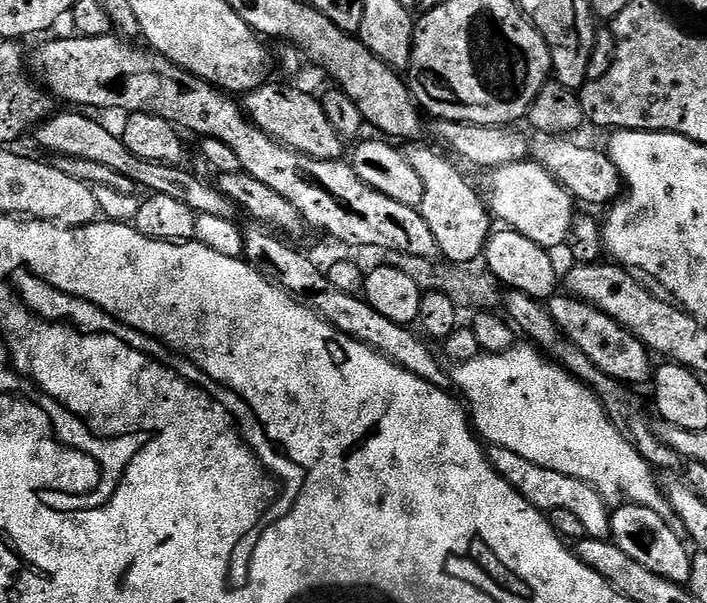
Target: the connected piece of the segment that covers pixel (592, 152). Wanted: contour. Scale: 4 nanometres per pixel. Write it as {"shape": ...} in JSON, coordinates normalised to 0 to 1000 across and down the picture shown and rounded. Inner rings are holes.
{"shape":[[[779,226],[765,231],[765,239],[754,237],[750,252],[758,270],[772,280],[809,323],[810,332],[822,340],[864,340],[880,318],[877,284],[868,275],[859,250],[849,247],[847,252],[843,245],[830,245],[826,239],[813,239],[810,232],[813,231]]]}

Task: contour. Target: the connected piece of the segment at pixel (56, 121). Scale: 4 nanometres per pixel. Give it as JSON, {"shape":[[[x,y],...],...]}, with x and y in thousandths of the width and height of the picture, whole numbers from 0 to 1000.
{"shape":[[[113,182],[81,184],[50,214],[48,227],[64,245],[79,259],[103,259],[122,262],[127,269],[144,269],[144,275],[156,275],[156,282],[167,282],[167,289],[178,289],[184,302],[190,302],[205,320],[235,322],[235,328],[248,328],[252,335],[263,335],[269,348],[284,358],[301,358],[310,365],[334,365],[337,345],[322,323],[314,320],[304,303],[293,305],[283,292],[264,285],[260,275],[212,269],[207,262],[195,262],[168,224],[164,226],[147,206],[129,199],[129,191]]]}

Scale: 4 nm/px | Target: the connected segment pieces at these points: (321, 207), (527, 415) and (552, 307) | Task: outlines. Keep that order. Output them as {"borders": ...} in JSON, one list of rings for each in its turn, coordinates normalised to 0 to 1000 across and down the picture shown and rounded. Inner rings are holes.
{"borders":[[[[102,56],[98,66],[74,66],[69,73],[62,73],[51,86],[51,113],[57,118],[55,131],[59,134],[61,144],[81,167],[92,166],[92,174],[112,176],[119,182],[130,182],[124,179],[171,179],[175,189],[185,189],[188,186],[216,186],[221,192],[235,196],[242,206],[249,207],[250,214],[259,216],[262,221],[273,219],[277,229],[287,229],[296,226],[297,229],[308,229],[311,235],[320,235],[320,242],[325,242],[325,249],[331,249],[331,255],[337,255],[337,269],[341,280],[351,285],[359,295],[372,303],[372,307],[382,308],[382,313],[389,320],[396,322],[399,328],[405,328],[406,335],[414,337],[426,352],[426,362],[430,363],[431,373],[437,380],[448,378],[450,383],[458,385],[453,388],[463,388],[475,398],[482,398],[485,403],[508,406],[528,406],[545,410],[552,418],[571,418],[574,423],[590,423],[591,428],[603,428],[617,431],[622,425],[622,410],[614,395],[614,388],[608,388],[608,375],[603,375],[603,362],[594,353],[593,345],[581,345],[580,342],[569,342],[569,335],[557,335],[557,328],[546,328],[546,322],[535,322],[535,315],[529,315],[523,308],[518,308],[512,302],[512,295],[506,295],[506,289],[501,289],[496,270],[488,269],[485,264],[479,265],[451,265],[450,262],[438,262],[433,255],[419,252],[413,245],[407,245],[403,239],[389,232],[386,226],[376,224],[372,216],[362,206],[358,206],[351,197],[344,177],[338,171],[334,172],[324,154],[300,144],[293,139],[286,129],[280,129],[274,123],[269,123],[262,113],[253,113],[250,106],[243,106],[242,101],[228,93],[226,88],[211,83],[208,78],[191,80],[191,71],[182,70],[180,65],[171,63],[164,56],[154,56],[151,60],[116,60],[112,56]]],[[[736,567],[714,584],[680,587],[668,597],[645,604],[638,612],[636,630],[656,648],[655,662],[665,672],[665,690],[680,731],[704,743],[727,746],[727,753],[744,760],[744,766],[755,766],[772,779],[789,779],[789,786],[801,786],[806,793],[818,793],[840,804],[849,811],[850,826],[863,839],[914,839],[914,846],[925,846],[925,852],[931,852],[931,859],[936,859],[936,866],[942,866],[942,872],[948,872],[959,892],[973,896],[970,872],[939,823],[939,811],[934,808],[922,771],[911,765],[888,725],[880,721],[863,700],[842,650],[830,637],[822,637],[802,610],[772,594],[762,577],[747,567]]],[[[788,488],[778,493],[772,502],[798,559],[812,567],[812,574],[818,574],[818,580],[823,580],[823,587],[829,587],[829,594],[835,594],[835,600],[840,600],[840,607],[851,614],[851,620],[878,630],[890,640],[907,640],[905,637],[914,635],[915,630],[918,635],[924,629],[925,602],[922,604],[924,592],[917,575],[868,527],[808,488]]]]}

